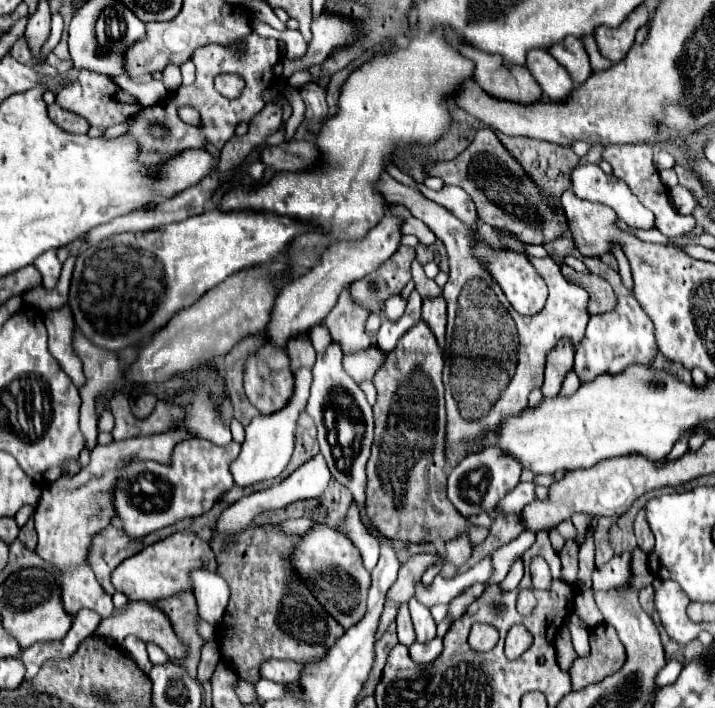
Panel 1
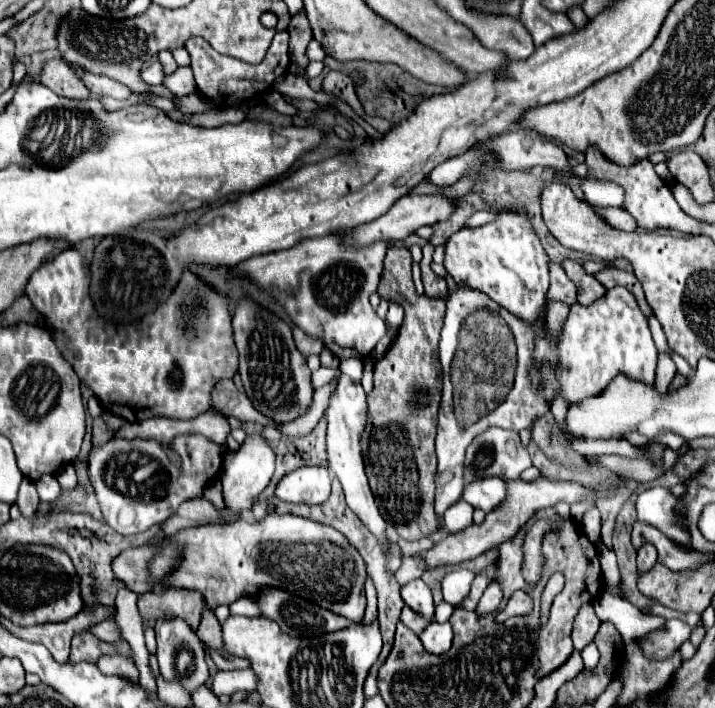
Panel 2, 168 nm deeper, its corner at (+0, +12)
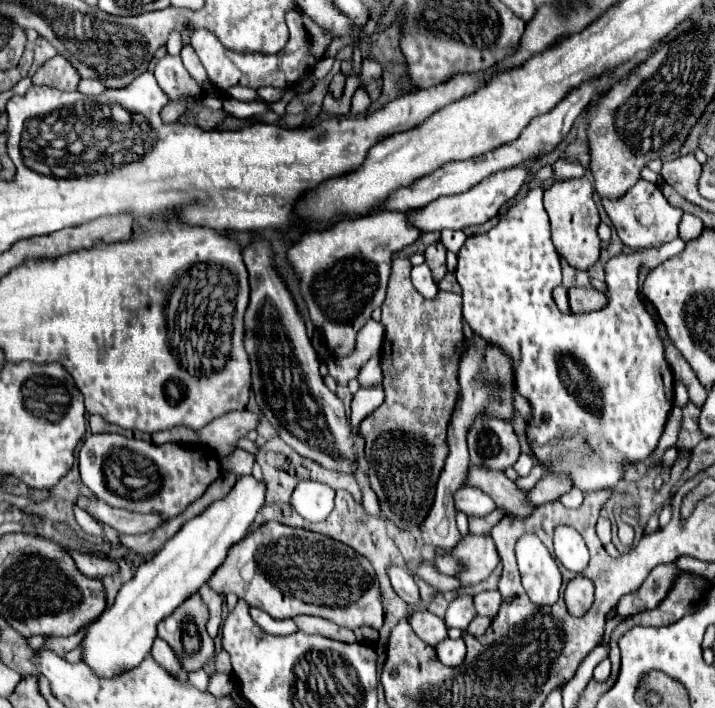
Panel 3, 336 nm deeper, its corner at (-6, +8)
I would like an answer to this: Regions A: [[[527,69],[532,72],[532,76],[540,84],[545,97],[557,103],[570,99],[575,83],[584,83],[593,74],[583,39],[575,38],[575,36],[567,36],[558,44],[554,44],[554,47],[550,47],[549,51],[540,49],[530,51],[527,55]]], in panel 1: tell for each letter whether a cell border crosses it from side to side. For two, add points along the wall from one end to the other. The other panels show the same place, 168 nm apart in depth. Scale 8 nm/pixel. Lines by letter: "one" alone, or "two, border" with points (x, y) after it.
A: two, border (549, 51), (569, 73), (574, 83)

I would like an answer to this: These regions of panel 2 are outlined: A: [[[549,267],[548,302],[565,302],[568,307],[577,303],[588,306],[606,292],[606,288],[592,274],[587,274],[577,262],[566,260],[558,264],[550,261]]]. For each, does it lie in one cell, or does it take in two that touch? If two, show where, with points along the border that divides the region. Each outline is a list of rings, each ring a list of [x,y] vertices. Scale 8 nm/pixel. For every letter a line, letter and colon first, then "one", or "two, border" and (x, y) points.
A: two, border (561, 264), (565, 274), (576, 288), (575, 298), (577, 302)

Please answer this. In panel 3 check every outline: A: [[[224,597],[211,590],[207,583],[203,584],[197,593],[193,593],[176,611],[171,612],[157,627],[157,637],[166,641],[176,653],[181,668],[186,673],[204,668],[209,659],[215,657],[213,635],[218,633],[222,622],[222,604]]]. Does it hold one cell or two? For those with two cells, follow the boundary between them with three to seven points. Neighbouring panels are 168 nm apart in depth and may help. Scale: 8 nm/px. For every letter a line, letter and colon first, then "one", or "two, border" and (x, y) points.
A: two, border (198, 592), (199, 598), (208, 612), (205, 628), (213, 634)

